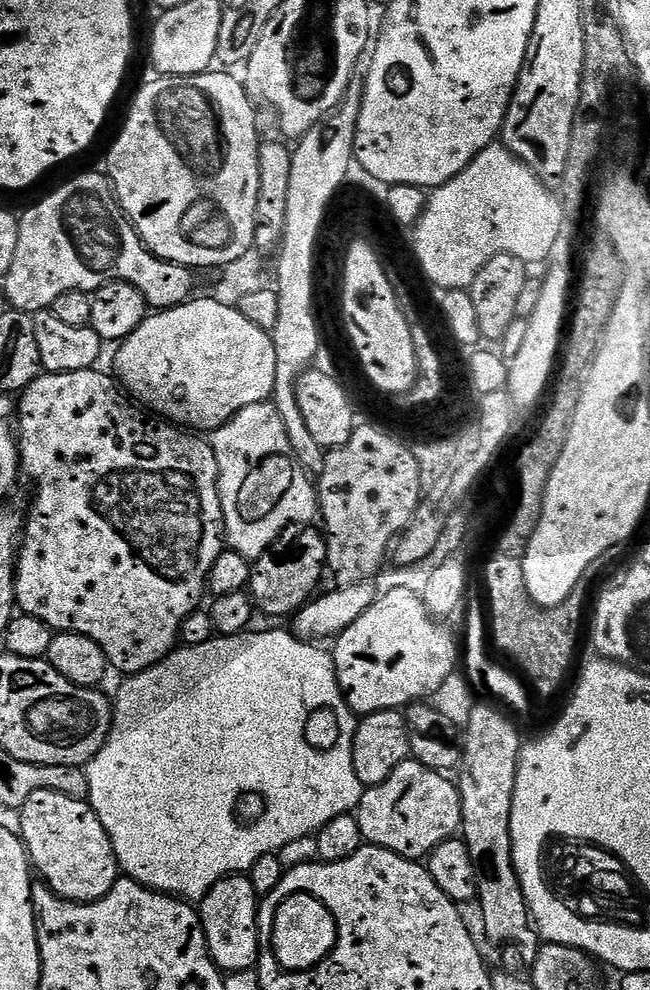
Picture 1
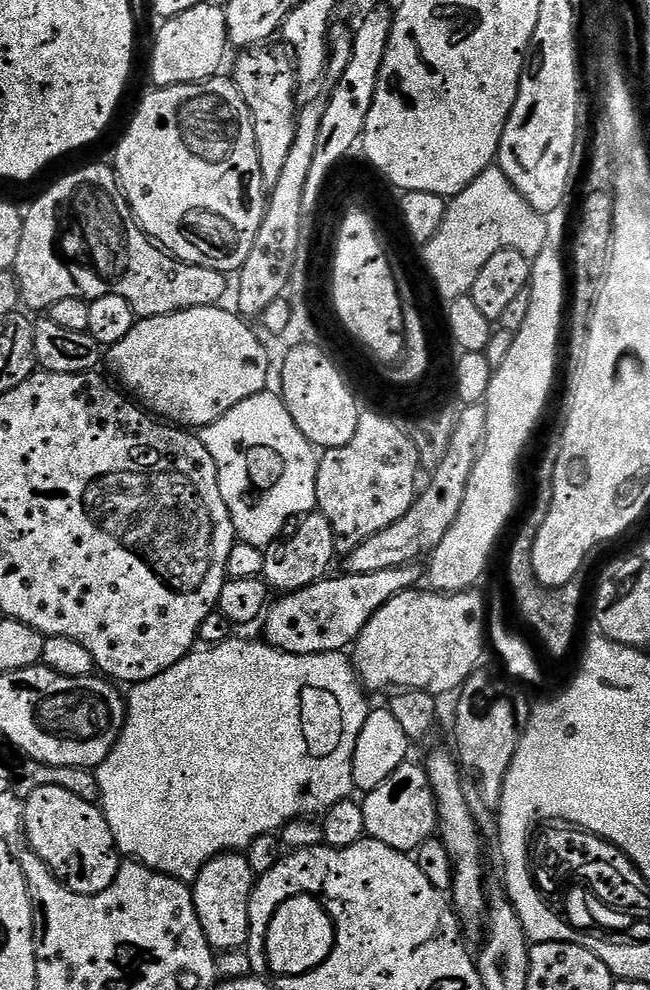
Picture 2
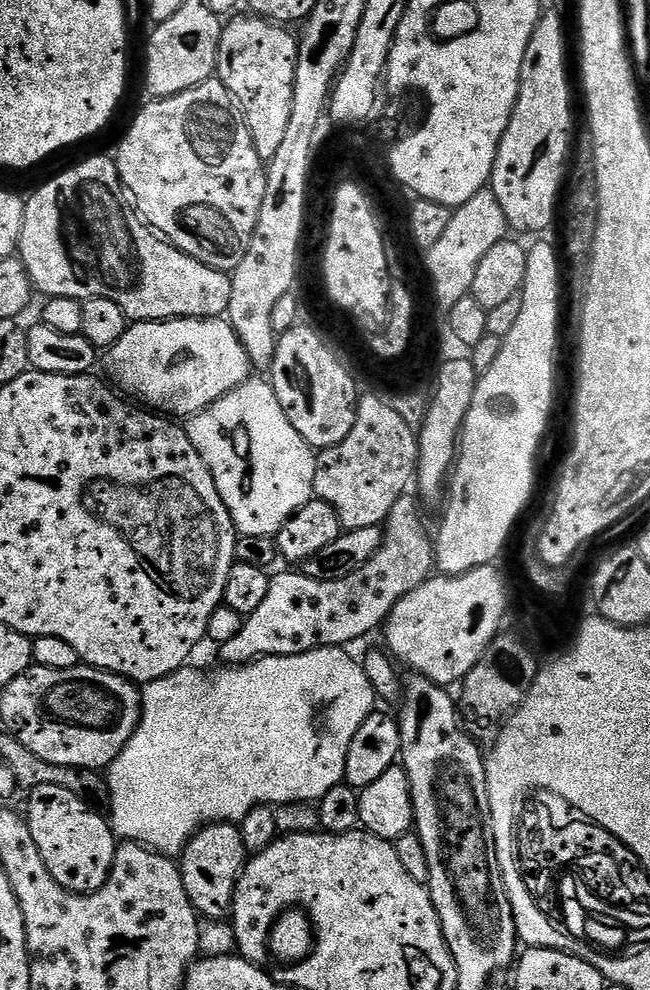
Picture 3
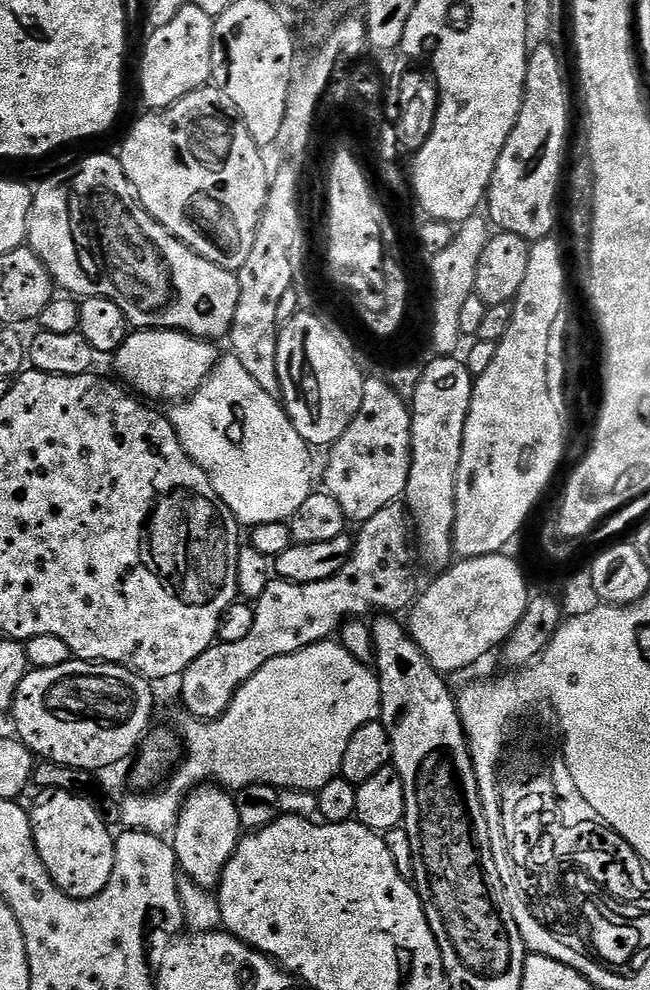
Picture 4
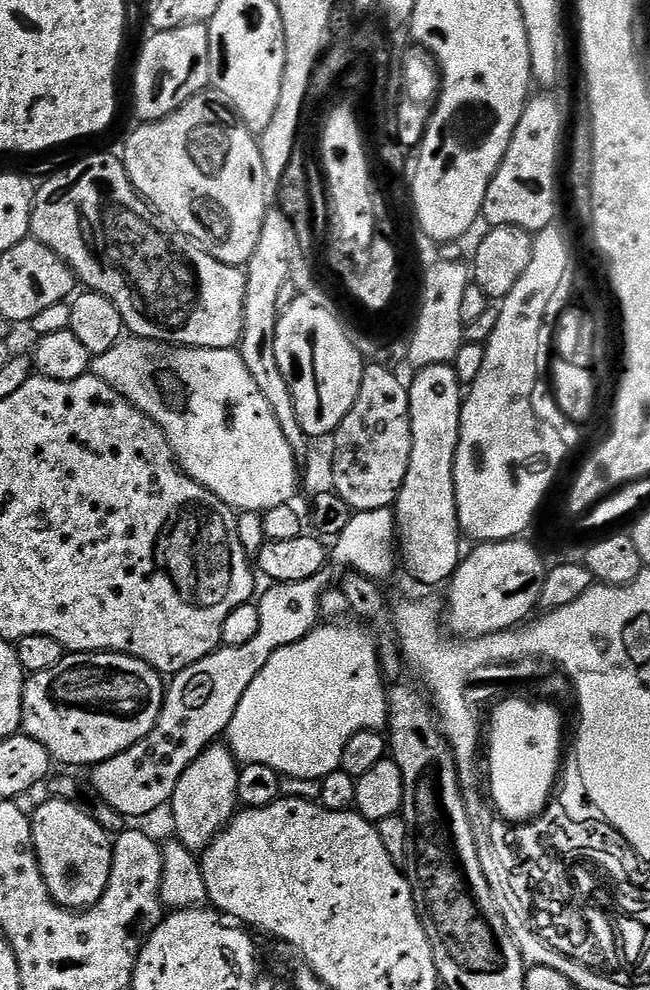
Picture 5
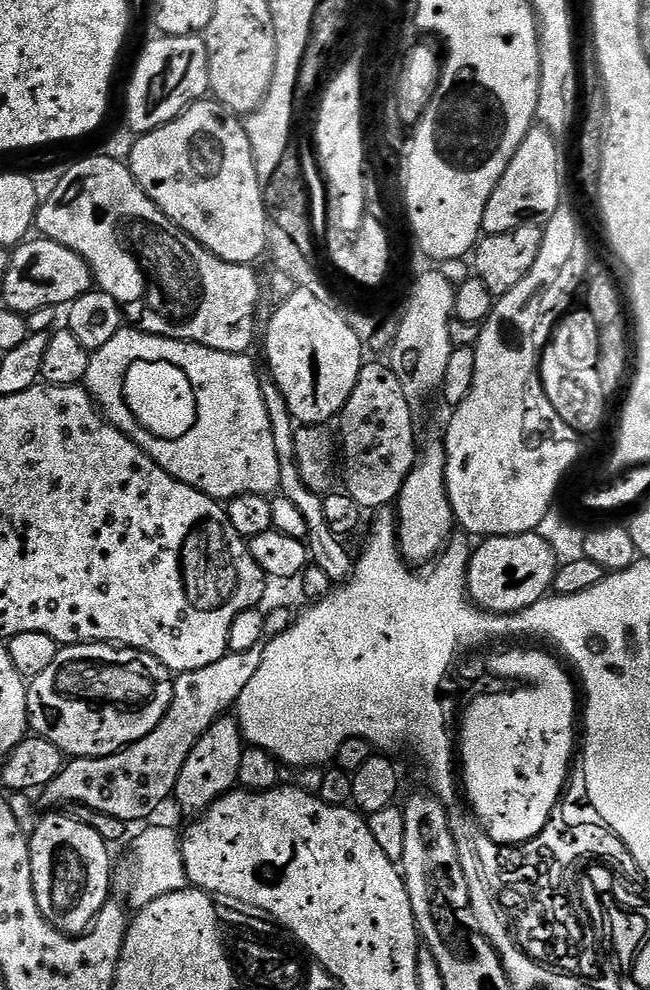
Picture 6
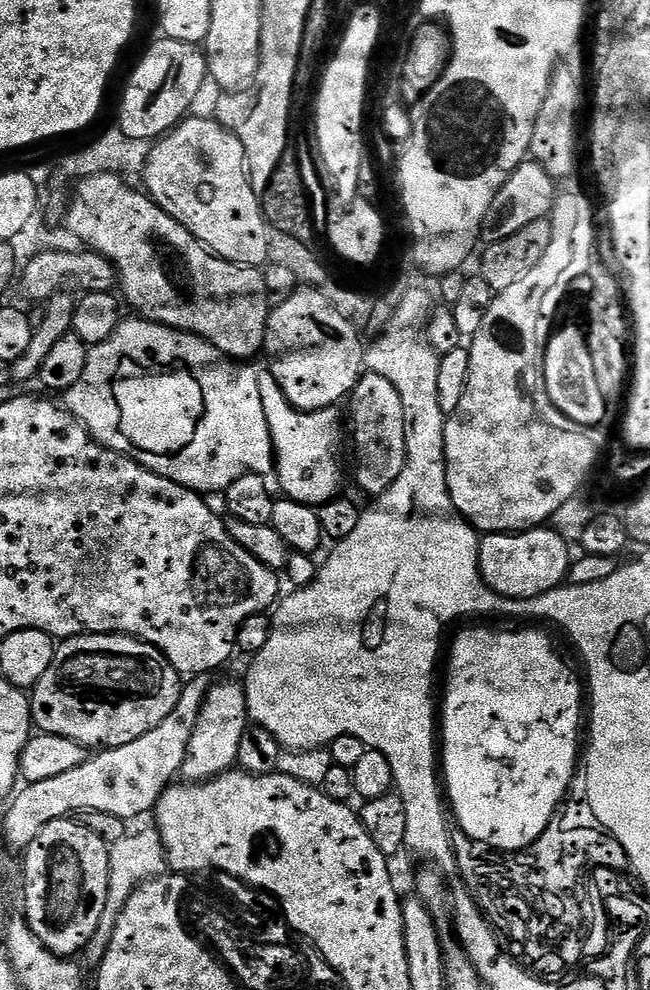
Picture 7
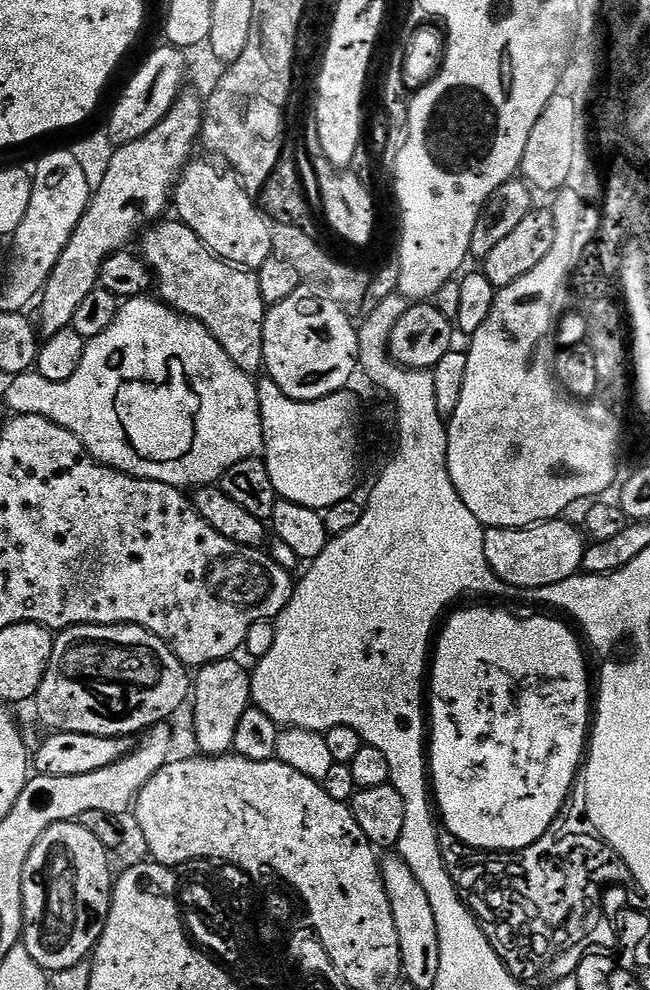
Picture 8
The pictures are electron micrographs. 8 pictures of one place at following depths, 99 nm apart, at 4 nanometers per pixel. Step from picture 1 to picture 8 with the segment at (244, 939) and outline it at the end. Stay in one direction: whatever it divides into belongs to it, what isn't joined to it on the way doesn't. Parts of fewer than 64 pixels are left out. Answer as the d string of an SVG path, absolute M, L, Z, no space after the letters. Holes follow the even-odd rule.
M239 659L215 660L204 665L195 673L194 683L190 688L190 708L192 704L192 732L196 735L196 744L205 756L223 756L232 752L234 730L242 714L252 704L252 677L249 669L239 664Z

